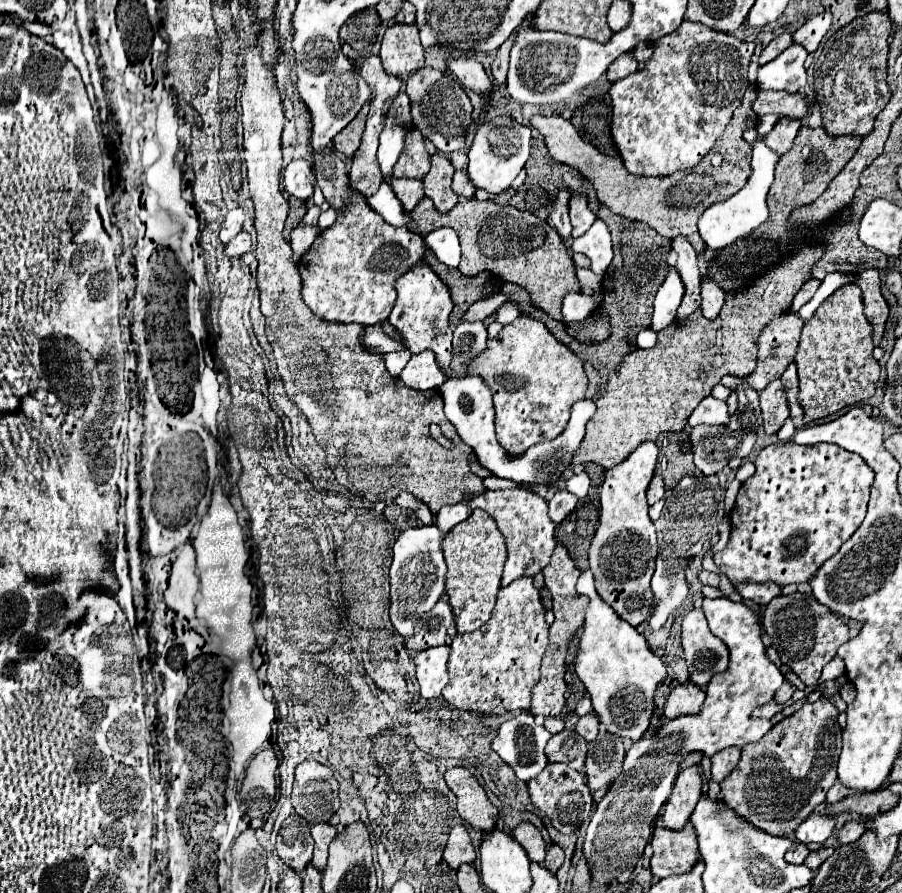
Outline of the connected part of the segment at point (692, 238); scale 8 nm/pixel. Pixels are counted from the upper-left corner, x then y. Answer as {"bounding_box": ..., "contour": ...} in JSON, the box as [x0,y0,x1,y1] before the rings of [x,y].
{"bounding_box":[530,83,758,255],"contour":[[[754,83],[746,89],[746,95],[738,105],[738,109],[734,111],[732,121],[718,137],[716,145],[708,151],[708,155],[696,167],[672,173],[672,177],[638,177],[628,173],[620,157],[608,157],[600,153],[594,145],[584,141],[576,131],[576,127],[564,117],[534,115],[530,119],[530,125],[536,127],[546,137],[546,147],[552,159],[556,163],[564,163],[580,171],[584,179],[594,187],[598,201],[606,205],[612,213],[632,221],[642,221],[668,239],[676,239],[682,235],[692,243],[692,247],[700,255],[706,251],[706,243],[704,239],[700,239],[700,233],[696,229],[700,215],[712,203],[718,203],[720,199],[728,199],[730,195],[740,191],[752,175],[752,167],[750,167],[752,145],[742,137],[742,133],[758,125],[758,115],[752,111],[752,103],[756,101],[756,91],[758,87]]]}

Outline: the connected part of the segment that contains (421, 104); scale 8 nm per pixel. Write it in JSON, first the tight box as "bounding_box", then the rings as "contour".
{"bounding_box":[406,67,472,153],"contour":[[[424,67],[408,77],[406,93],[412,101],[412,119],[414,127],[434,143],[442,153],[452,153],[466,147],[468,127],[472,123],[472,103],[452,73],[442,73],[430,67]]]}

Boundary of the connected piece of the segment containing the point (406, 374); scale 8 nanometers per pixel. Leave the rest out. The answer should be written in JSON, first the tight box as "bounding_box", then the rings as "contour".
{"bounding_box":[402,349,446,389],"contour":[[[428,349],[418,355],[412,355],[406,369],[402,371],[402,383],[412,389],[438,389],[444,379],[446,377],[440,371],[434,353]]]}

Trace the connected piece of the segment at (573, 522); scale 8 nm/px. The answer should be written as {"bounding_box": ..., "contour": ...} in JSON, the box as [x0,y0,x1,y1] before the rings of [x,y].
{"bounding_box":[556,463,604,571],"contour":[[[586,463],[584,469],[592,481],[590,491],[578,503],[578,507],[556,525],[556,539],[566,545],[572,561],[580,571],[588,569],[588,547],[600,519],[600,485],[604,481],[604,469],[600,465]]]}

